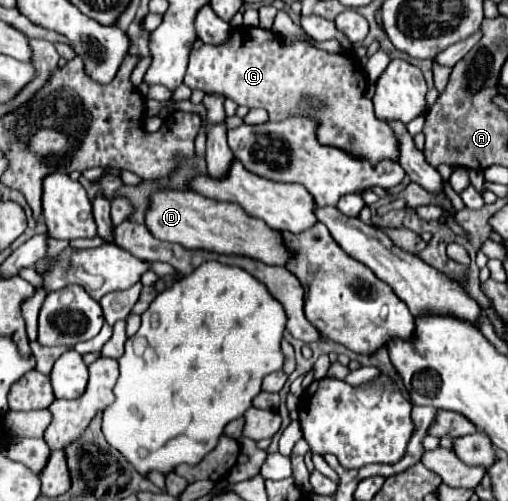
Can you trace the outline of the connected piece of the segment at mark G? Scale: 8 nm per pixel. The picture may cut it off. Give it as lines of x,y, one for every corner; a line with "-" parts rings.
240,27
240,29
232,29
230,39
222,47
204,45
200,49
192,49
184,83
190,89
200,89
204,93
220,93
236,101
238,105
246,105
250,109
262,107
268,111
270,121
284,121
288,117
312,117
318,123
318,135
316,135
318,143
342,149
348,155
356,159
366,159
372,165
384,159
390,161
400,159
398,139
386,123
374,117
372,99
364,97
368,85
366,75
360,69
356,57
352,59
350,53
328,53
308,43
284,45
280,37
276,37
272,31

